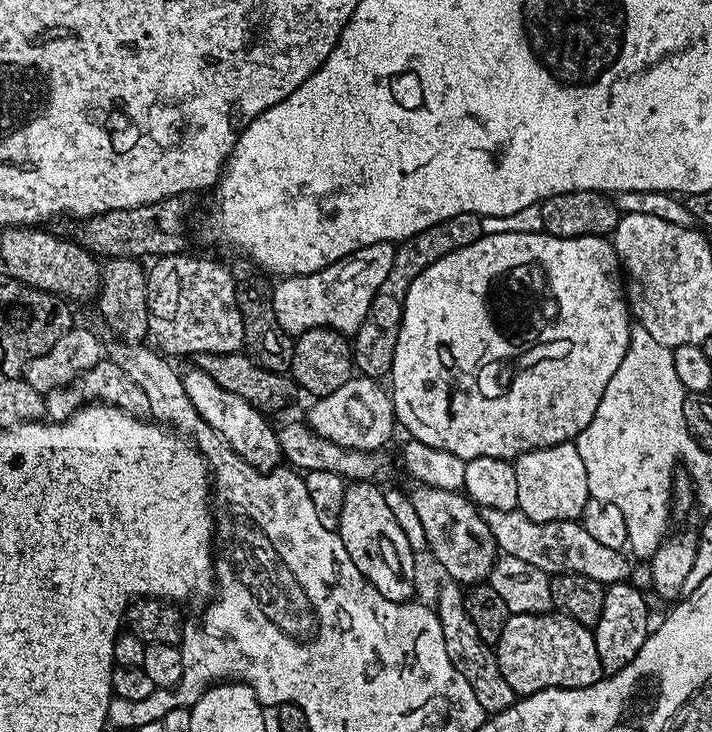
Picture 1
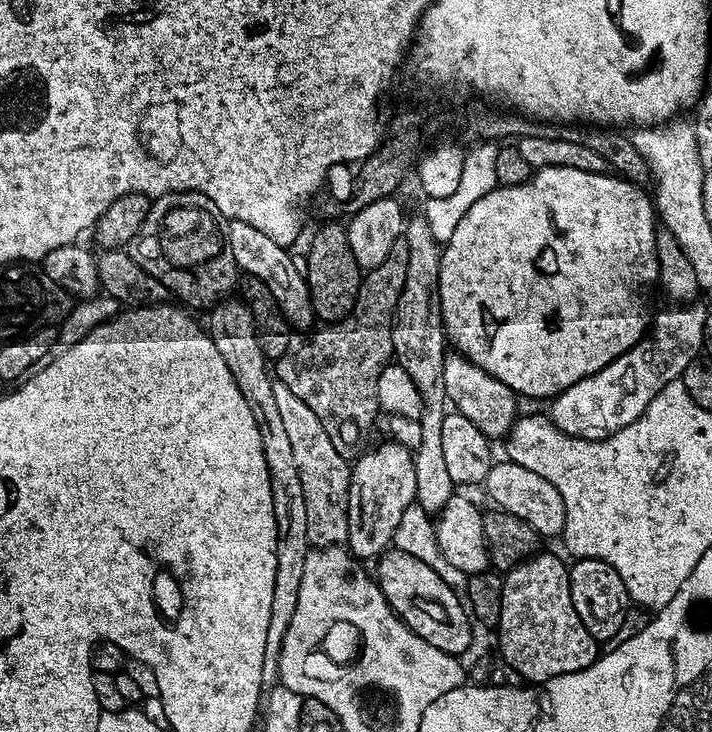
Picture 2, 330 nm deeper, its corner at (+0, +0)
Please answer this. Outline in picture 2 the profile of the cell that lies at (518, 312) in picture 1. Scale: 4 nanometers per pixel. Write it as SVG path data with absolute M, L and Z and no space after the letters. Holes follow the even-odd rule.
M554 166L553 168L535 169L527 182L519 184L518 186L506 186L505 188L497 186L493 192L486 194L486 198L478 198L478 202L474 202L474 206L470 206L470 210L466 210L465 216L462 217L462 222L458 222L458 226L454 226L448 243L443 245L440 254L440 273L438 274L440 313L444 319L444 330L451 347L459 352L460 355L465 356L474 366L478 366L484 370L486 374L498 378L498 382L506 382L506 386L510 386L510 390L520 398L524 398L524 396L545 396L545 398L557 396L559 392L564 392L570 386L574 386L574 382L582 382L582 378L586 378L590 374L602 370L610 362L614 362L622 354L626 354L626 350L630 350L644 337L644 333L647 332L650 327L650 317L654 312L654 308L648 305L648 288L644 284L655 285L660 279L660 267L658 266L658 258L656 257L658 213L654 207L653 197L649 195L649 193L647 196L644 191L645 189L641 187L641 185L631 184L630 181L625 180L624 177L619 174L574 170L570 166Z

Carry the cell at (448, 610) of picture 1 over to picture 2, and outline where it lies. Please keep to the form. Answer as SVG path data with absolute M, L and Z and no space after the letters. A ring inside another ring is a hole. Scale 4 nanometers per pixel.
M422 214L407 217L402 243L408 248L406 282L402 285L402 294L398 294L398 306L392 315L392 354L395 363L400 364L406 374L410 374L410 382L418 386L418 394L422 394L424 403L424 412L419 418L422 446L414 450L415 503L430 514L439 514L454 494L452 479L446 471L446 458L442 455L442 422L446 415L446 382L442 382L446 333L438 294L442 248L430 234L428 219Z

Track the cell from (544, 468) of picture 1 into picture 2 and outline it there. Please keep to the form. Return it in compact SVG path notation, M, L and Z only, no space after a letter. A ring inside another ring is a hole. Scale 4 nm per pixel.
M455 350L449 351L444 357L442 382L446 382L446 397L451 407L470 418L470 422L474 422L474 426L478 426L478 430L482 430L484 436L504 438L511 432L512 425L518 419L518 397L510 390L510 386L506 386L506 382L498 382L498 378L486 374Z

